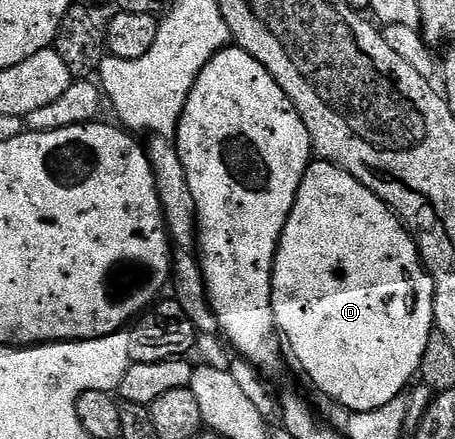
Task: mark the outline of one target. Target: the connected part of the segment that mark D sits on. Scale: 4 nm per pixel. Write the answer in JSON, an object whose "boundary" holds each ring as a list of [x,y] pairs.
{"boundary":[[[315,160],[300,183],[294,206],[282,232],[282,238],[278,240],[278,253],[274,256],[274,278],[272,279],[274,324],[288,346],[289,356],[291,353],[298,360],[299,367],[310,376],[311,383],[324,396],[331,397],[336,404],[350,409],[351,414],[367,413],[373,409],[379,409],[394,400],[395,397],[403,396],[402,388],[410,380],[414,381],[419,372],[425,348],[428,347],[432,338],[432,321],[429,316],[414,318],[413,311],[406,306],[409,301],[414,301],[418,297],[413,283],[410,282],[410,273],[416,272],[417,269],[420,269],[420,258],[415,238],[394,216],[393,209],[388,208],[372,191],[368,191],[368,187],[364,187],[351,173],[345,173],[330,161]]]}

